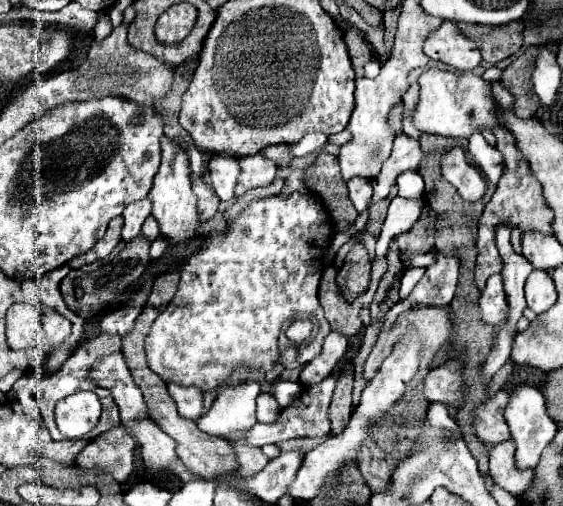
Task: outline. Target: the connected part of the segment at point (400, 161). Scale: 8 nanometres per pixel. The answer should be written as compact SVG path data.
M400 132L394 140L394 148L392 148L390 158L382 166L380 176L372 180L374 196L371 198L368 210L378 200L382 200L390 194L390 188L394 186L398 174L402 174L406 170L418 170L420 160L422 160L422 150L420 150L418 140Z

